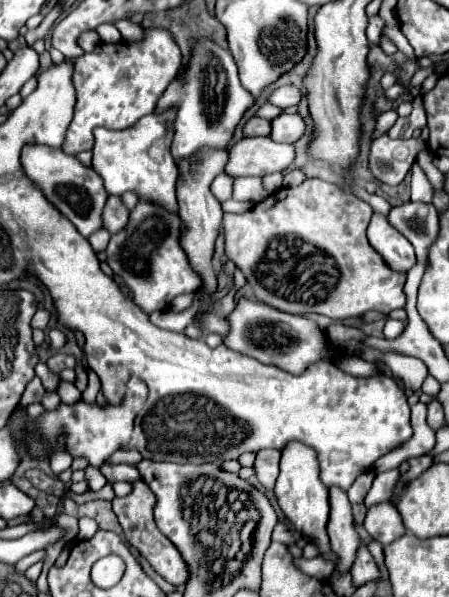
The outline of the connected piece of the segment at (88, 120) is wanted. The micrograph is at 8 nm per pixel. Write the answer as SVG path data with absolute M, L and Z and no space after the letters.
M165 27L143 29L143 39L139 41L121 39L117 44L99 43L91 53L81 55L75 61L73 73L73 85L77 91L75 115L61 151L67 155L91 151L95 127L127 129L137 123L141 115L151 113L153 107L157 107L157 99L161 99L161 91L165 91L165 87L177 77L179 63L179 45L175 43L173 33Z

